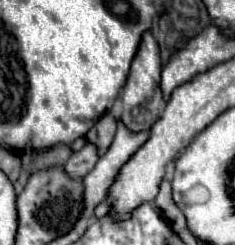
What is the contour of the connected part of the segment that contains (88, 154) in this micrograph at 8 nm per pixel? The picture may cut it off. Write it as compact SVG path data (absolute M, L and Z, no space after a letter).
M86 143L80 151L72 153L72 157L66 161L64 169L74 177L74 179L82 179L98 161L98 147Z

